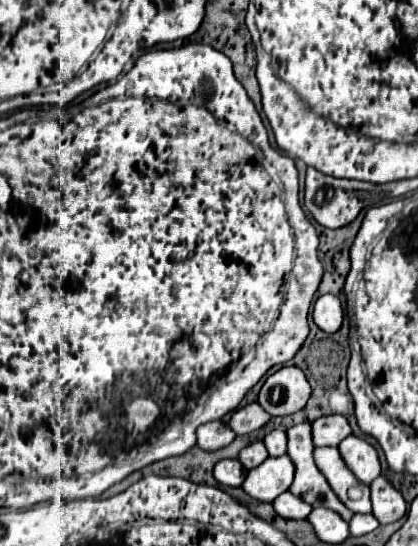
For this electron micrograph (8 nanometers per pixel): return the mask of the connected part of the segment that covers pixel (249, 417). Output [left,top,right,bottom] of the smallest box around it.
[230,402,270,434]

